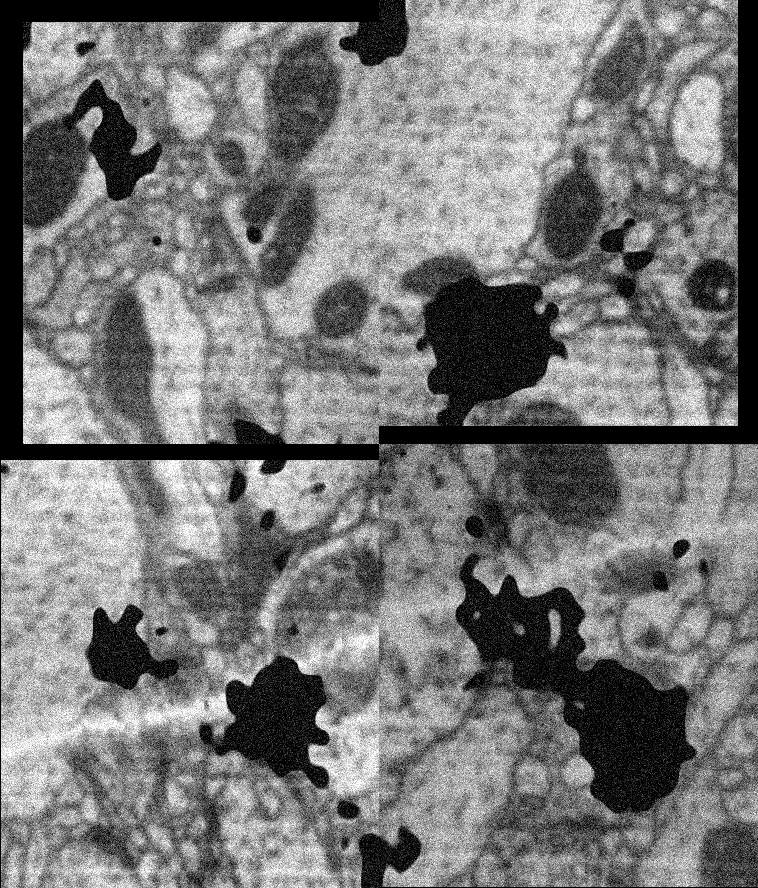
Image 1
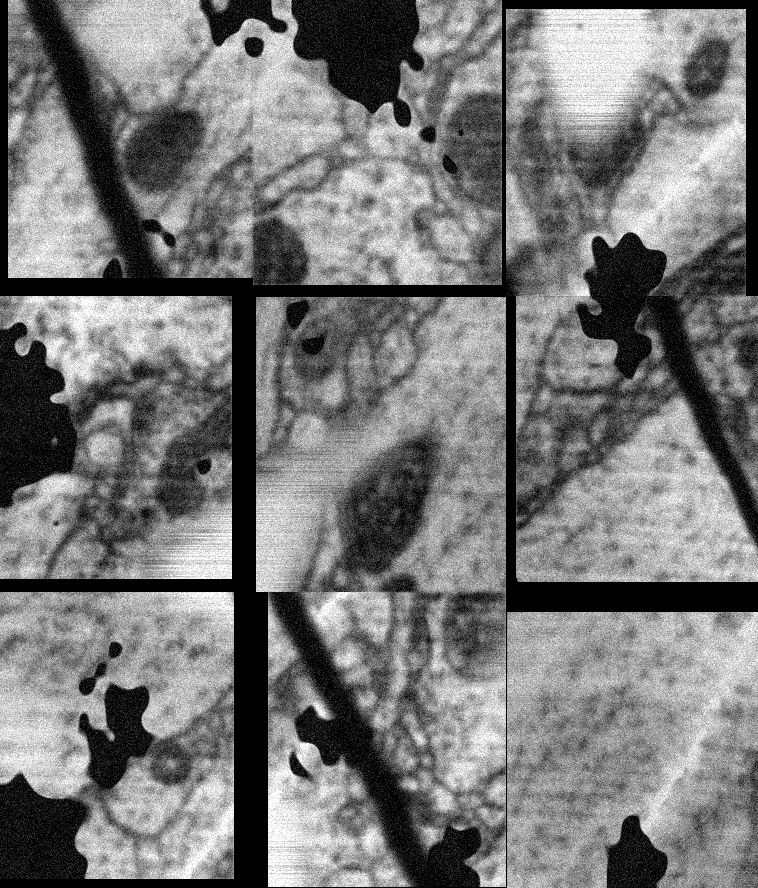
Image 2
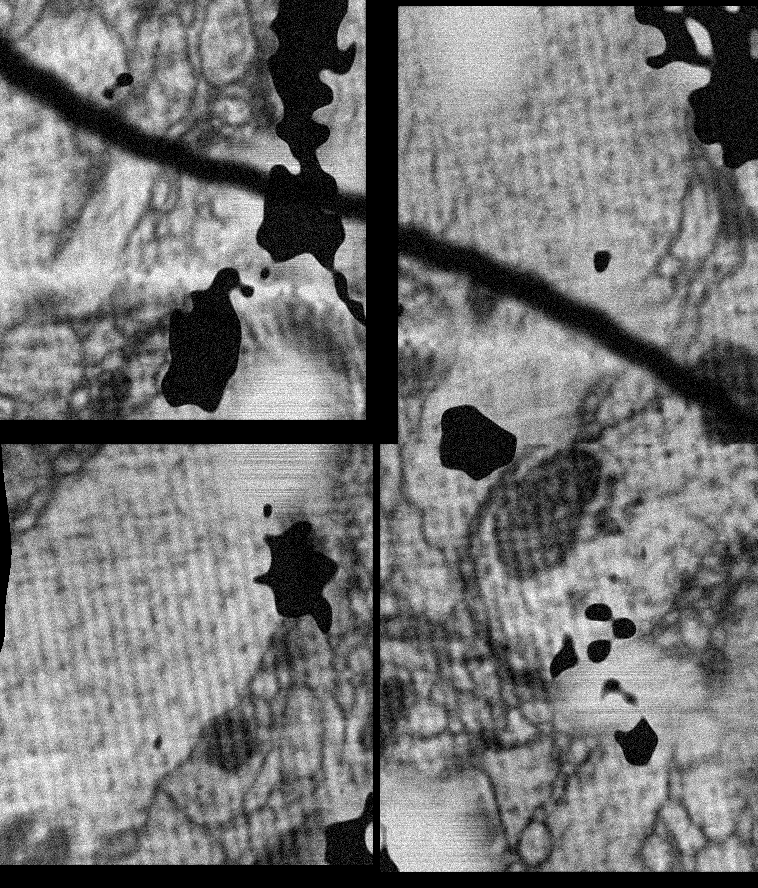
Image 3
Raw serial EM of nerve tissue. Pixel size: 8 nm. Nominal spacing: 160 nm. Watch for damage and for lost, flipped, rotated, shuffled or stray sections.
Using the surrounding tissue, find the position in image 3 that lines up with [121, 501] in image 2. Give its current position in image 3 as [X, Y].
[729, 700]

